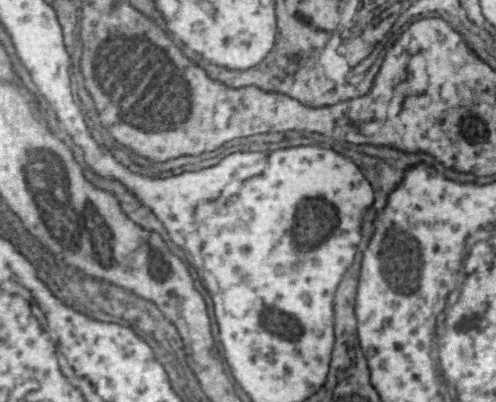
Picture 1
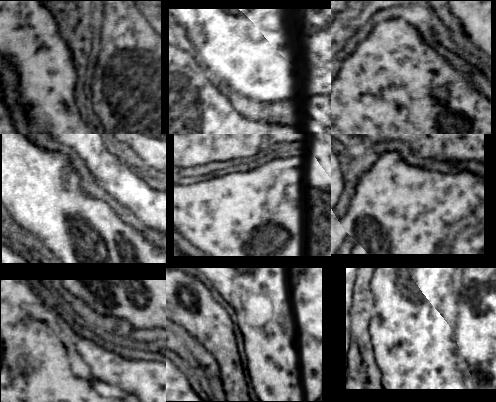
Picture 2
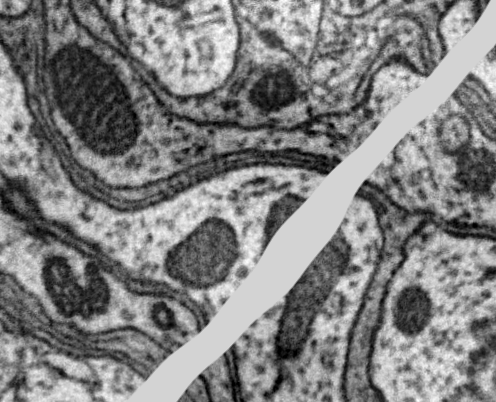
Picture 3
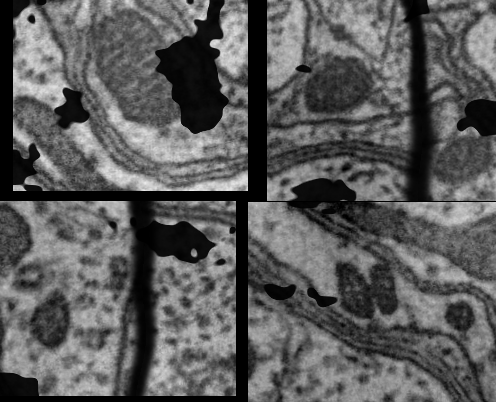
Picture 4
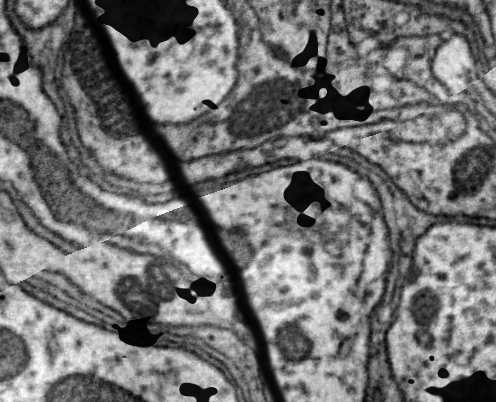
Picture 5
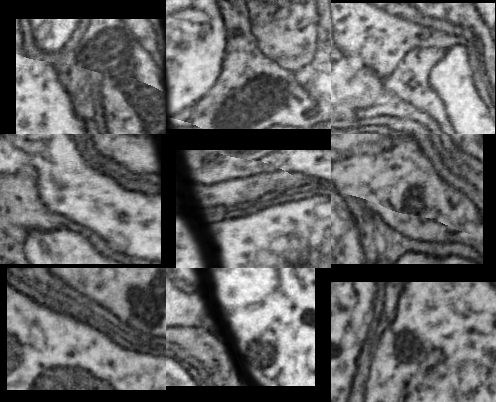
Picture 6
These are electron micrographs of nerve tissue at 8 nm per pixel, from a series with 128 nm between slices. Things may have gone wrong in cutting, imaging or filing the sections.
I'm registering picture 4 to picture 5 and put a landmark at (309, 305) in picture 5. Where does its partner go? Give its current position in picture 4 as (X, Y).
(73, 301)

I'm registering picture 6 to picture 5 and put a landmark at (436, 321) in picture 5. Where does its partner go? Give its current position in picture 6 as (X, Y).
(415, 358)

